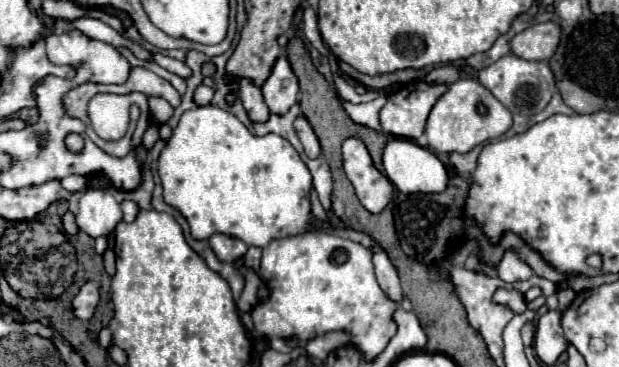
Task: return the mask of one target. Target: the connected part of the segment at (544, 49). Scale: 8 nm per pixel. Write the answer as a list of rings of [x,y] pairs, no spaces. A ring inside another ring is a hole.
[[[538,22],[516,34],[510,48],[524,60],[550,60],[558,48],[562,28],[558,22]]]

